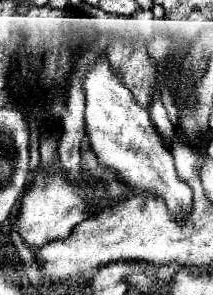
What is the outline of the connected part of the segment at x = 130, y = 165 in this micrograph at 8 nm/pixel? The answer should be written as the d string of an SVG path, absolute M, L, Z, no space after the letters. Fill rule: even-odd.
M105 54L95 58L95 62L85 72L81 86L85 92L85 132L99 164L115 170L127 186L139 190L145 188L143 192L161 196L173 216L185 216L191 208L193 192L177 178L173 156L163 146L163 140L151 122L149 110L137 104L131 90L109 66Z

